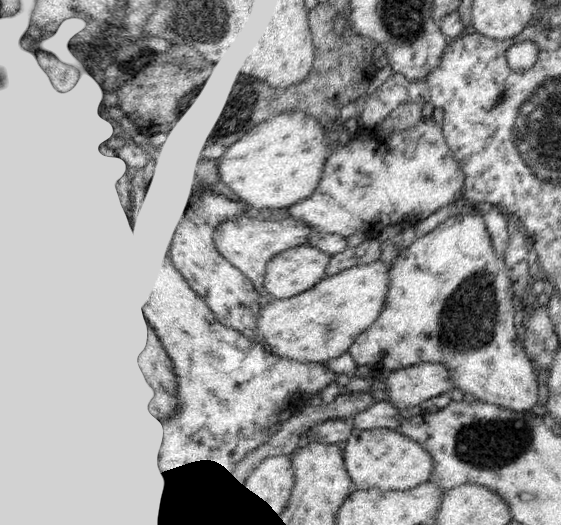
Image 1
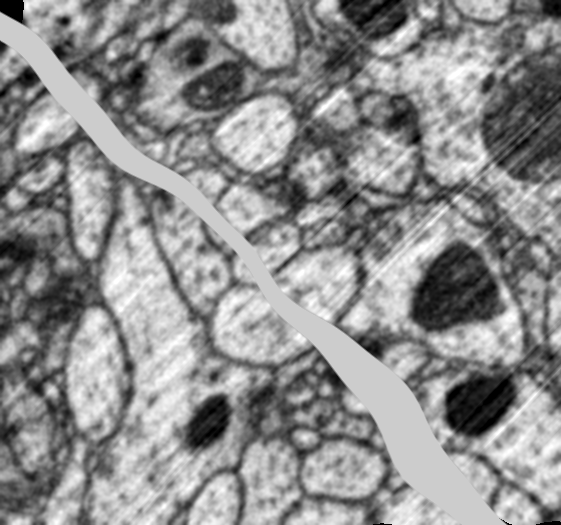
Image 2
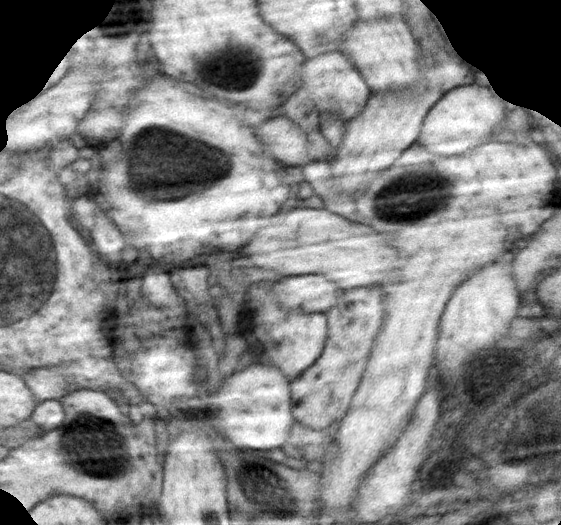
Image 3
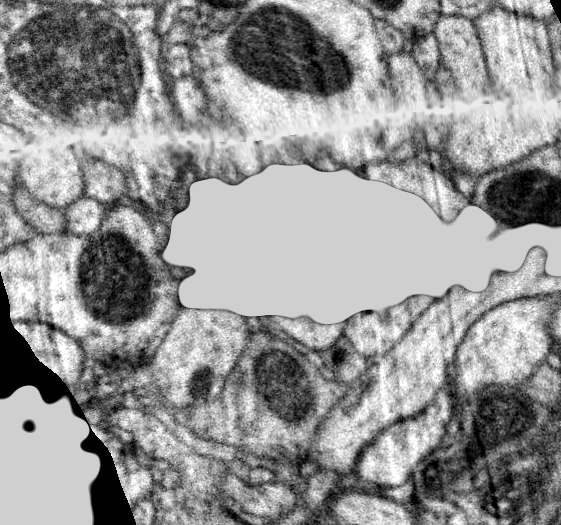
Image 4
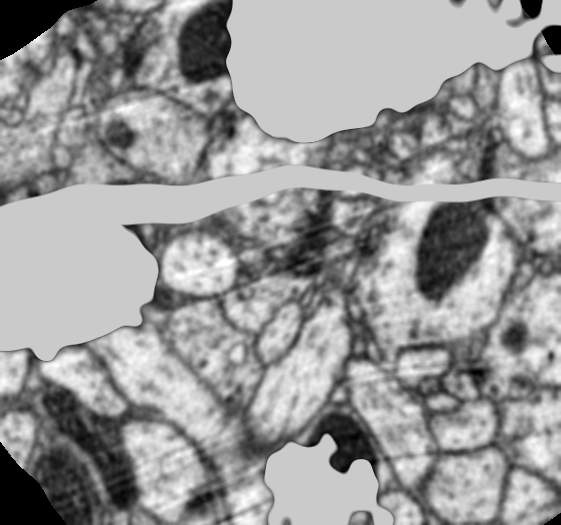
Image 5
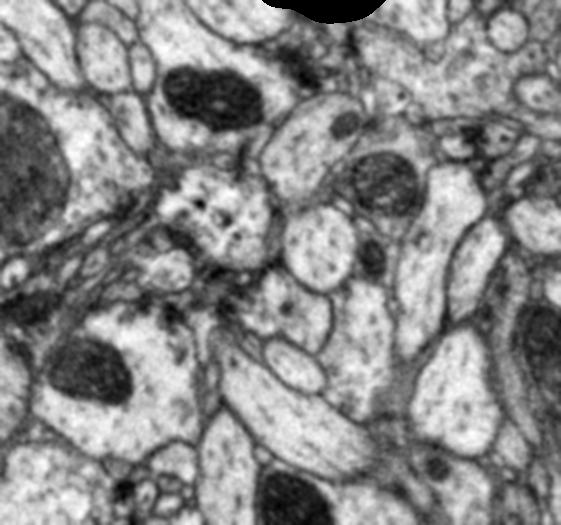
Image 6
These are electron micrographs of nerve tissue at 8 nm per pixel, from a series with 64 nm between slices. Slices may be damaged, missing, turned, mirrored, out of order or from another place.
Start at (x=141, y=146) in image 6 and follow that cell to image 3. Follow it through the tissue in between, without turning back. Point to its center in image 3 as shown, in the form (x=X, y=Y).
(x=47, y=383)

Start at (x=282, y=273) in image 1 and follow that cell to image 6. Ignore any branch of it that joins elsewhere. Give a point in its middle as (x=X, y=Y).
(x=298, y=370)

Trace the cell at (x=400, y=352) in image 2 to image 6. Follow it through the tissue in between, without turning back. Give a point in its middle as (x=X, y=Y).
(x=177, y=460)

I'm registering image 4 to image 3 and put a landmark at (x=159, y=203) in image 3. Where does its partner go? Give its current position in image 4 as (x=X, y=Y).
(x=249, y=79)

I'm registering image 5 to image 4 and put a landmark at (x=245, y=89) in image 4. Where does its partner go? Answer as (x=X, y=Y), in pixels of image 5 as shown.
(x=418, y=209)

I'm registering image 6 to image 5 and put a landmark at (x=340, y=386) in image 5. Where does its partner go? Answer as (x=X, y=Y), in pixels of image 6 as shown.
(x=252, y=447)

